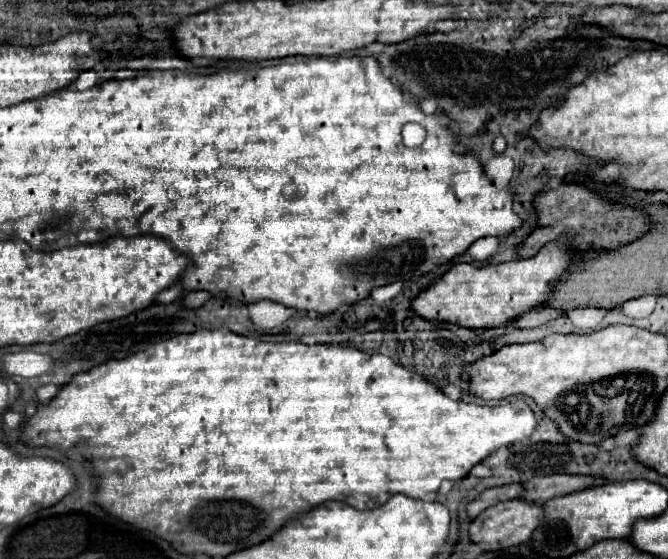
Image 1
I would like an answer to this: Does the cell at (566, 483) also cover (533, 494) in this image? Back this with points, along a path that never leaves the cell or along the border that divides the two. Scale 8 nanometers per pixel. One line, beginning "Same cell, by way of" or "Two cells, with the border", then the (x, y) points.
Same cell, by way of (549, 491)

